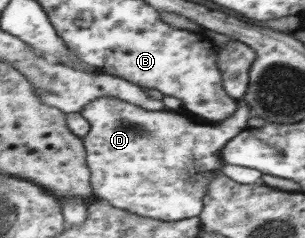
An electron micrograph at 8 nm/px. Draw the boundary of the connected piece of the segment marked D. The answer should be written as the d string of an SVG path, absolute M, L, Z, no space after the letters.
M120 98L96 99L81 114L91 124L91 131L84 141L97 199L147 218L171 222L201 215L205 209L205 197L210 183L216 177L225 175L221 151L232 137L237 137L244 129L248 129L248 119L253 115L252 105L240 99L238 111L232 117L208 125L190 114L168 109L150 111L149 108L138 107L137 104Z

